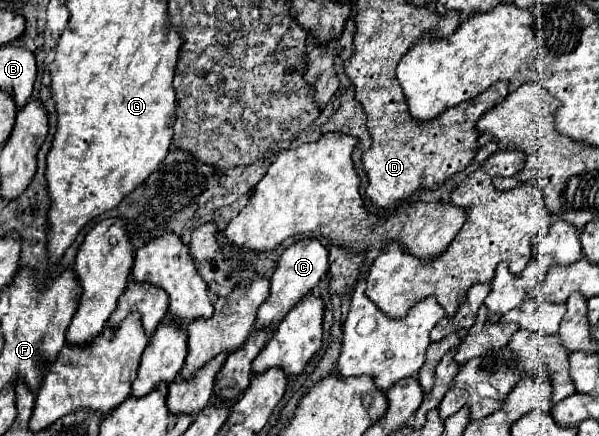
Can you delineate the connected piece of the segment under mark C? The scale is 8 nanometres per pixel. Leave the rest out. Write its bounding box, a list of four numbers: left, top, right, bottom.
[254,239,328,331]

